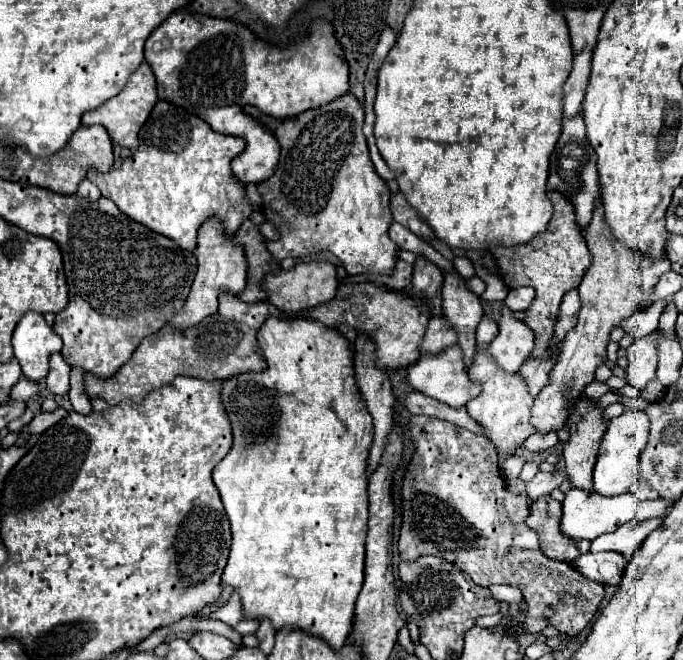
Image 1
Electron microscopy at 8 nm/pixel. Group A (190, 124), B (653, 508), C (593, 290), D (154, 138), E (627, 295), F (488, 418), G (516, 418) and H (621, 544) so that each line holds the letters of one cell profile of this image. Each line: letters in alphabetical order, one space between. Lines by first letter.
A D
B
C E
F G
H

